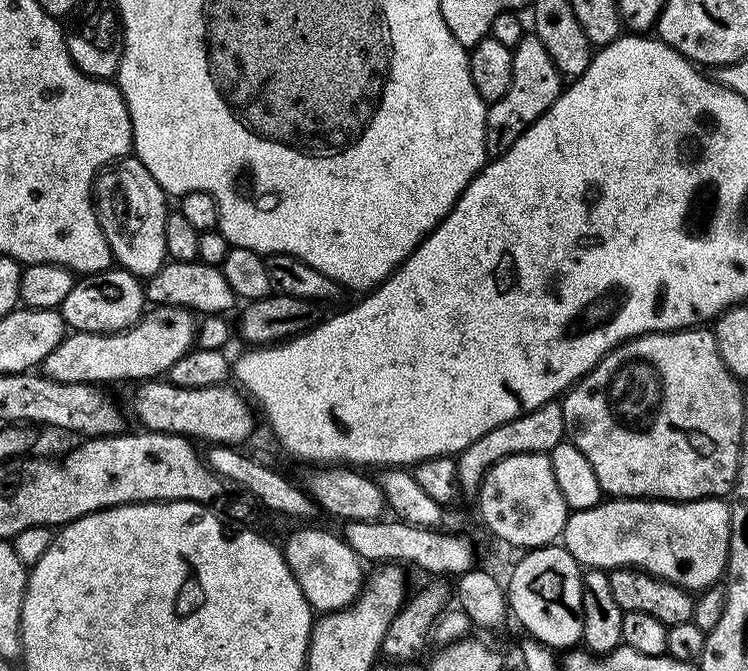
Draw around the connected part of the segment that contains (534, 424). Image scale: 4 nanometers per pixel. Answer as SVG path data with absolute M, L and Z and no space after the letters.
M559 399L546 402L532 412L523 412L521 416L503 423L502 426L494 426L494 430L487 431L457 455L456 468L459 470L461 491L465 495L467 493L475 495L480 489L485 474L504 457L512 456L514 453L551 454L554 446L565 443L565 426L564 406Z

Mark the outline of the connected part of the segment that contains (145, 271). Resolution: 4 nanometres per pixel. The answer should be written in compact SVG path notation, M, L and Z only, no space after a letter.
M121 158L107 170L101 171L94 185L94 207L100 218L100 228L106 234L108 245L112 251L112 259L125 272L132 273L137 278L153 276L168 260L166 254L166 218L170 211L166 194L154 182L150 170L142 166L135 158Z

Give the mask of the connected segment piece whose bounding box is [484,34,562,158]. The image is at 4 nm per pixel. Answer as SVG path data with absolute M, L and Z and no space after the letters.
M525 34L512 49L512 57L514 74L510 78L510 90L506 90L502 98L488 104L484 123L484 145L492 158L514 146L516 139L560 97L562 91L560 71L554 66L550 54L546 54L546 46L542 46L535 34Z

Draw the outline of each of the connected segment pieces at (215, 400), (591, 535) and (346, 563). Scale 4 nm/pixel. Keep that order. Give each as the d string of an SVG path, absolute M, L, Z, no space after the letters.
M153 378L137 383L133 388L136 389L132 392L132 412L140 423L137 425L150 432L172 432L198 442L209 440L207 443L212 446L240 446L243 440L251 438L256 428L257 413L249 397L228 382L201 388L179 388L167 379Z
M608 498L590 510L572 512L562 544L585 569L633 567L685 590L703 590L725 575L731 525L732 509L720 498Z
M300 526L282 543L284 560L294 574L302 594L306 594L309 606L317 613L336 612L350 607L365 584L366 568L356 551L339 535L327 532L324 528Z

